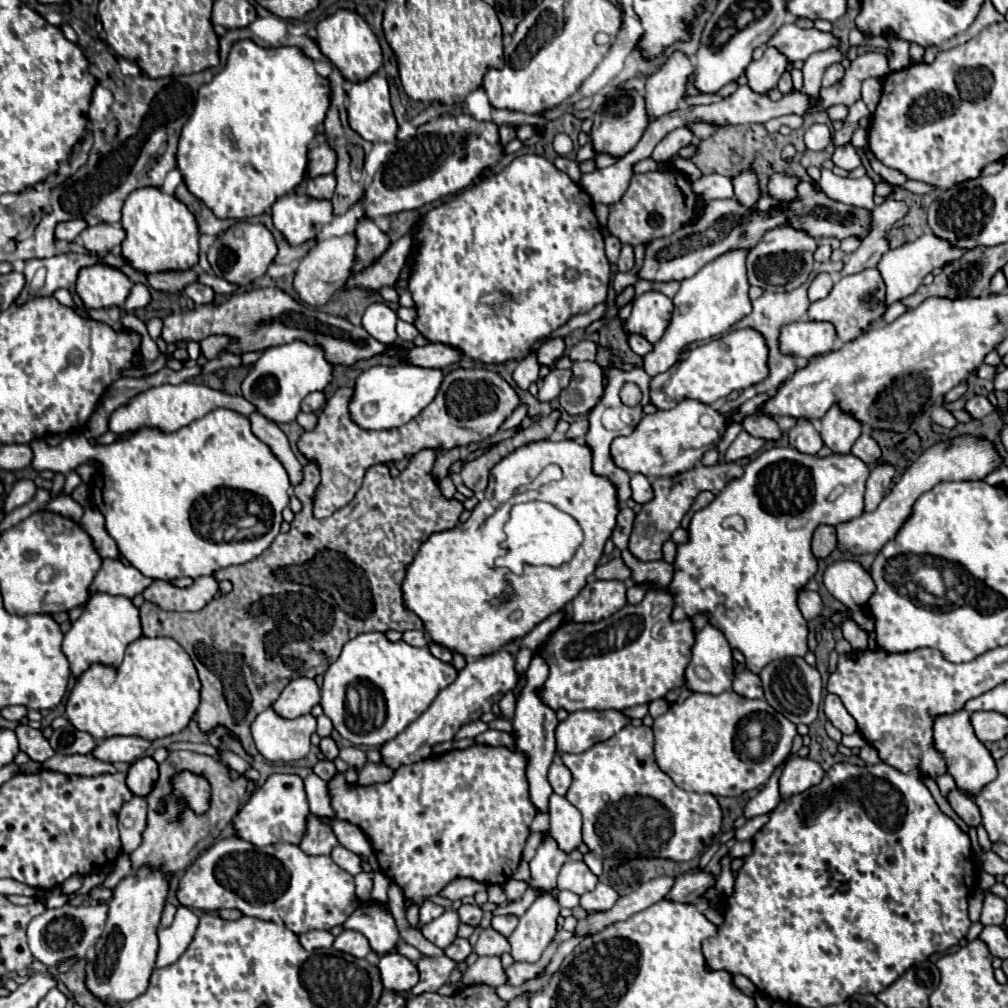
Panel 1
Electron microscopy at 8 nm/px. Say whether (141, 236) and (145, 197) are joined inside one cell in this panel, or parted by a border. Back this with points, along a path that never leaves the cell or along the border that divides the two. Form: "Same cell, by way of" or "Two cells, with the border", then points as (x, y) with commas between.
Same cell, by way of (146, 217)

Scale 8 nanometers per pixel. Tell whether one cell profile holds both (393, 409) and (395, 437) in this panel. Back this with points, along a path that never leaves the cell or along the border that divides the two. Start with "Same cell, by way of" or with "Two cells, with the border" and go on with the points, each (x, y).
Two cells, with the border (353, 387), (353, 394), (348, 404), (352, 422), (364, 430), (378, 431), (404, 426), (412, 418), (418, 416), (436, 397), (444, 376)

